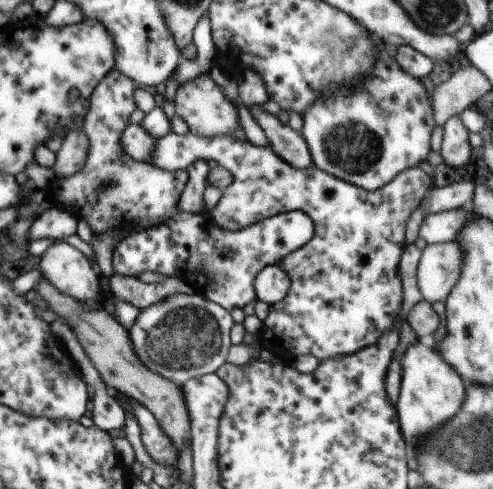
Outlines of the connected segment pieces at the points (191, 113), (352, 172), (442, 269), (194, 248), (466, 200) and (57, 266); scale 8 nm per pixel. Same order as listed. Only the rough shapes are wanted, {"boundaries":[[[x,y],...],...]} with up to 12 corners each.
{"boundaries":[[[209,74],[177,88],[175,115],[204,138],[244,138],[236,104]],[[376,43],[304,110],[313,164],[370,191],[432,154],[422,81]],[[456,239],[421,251],[422,298],[444,302],[462,272]],[[177,211],[126,233],[113,272],[179,278],[228,311],[310,243],[304,211],[236,232]],[[476,183],[434,186],[419,206],[426,215],[473,210]],[[68,242],[42,255],[41,274],[77,301],[102,300],[92,263]]]}

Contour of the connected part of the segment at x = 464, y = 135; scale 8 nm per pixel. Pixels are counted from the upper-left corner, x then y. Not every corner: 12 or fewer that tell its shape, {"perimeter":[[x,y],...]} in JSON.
{"perimeter":[[459,116],[443,124],[440,155],[450,168],[468,165],[469,132]]}

